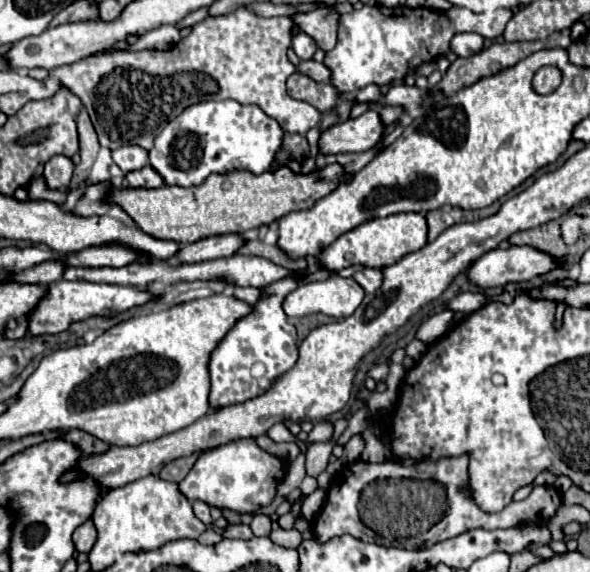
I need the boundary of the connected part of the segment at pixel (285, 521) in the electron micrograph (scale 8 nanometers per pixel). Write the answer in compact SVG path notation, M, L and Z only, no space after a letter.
M303 499L295 501L293 509L291 509L289 513L285 513L285 515L281 515L281 517L279 517L279 525L281 525L283 529L293 529L293 519L299 515L299 505L301 505L301 501L303 501Z

